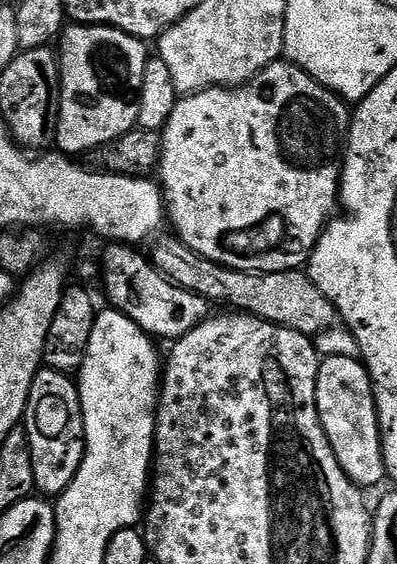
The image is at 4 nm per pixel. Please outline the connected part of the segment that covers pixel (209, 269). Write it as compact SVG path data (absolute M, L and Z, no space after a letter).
M162 235L162 240L154 239L153 252L151 251L151 263L177 288L191 290L210 302L217 300L221 304L230 304L230 309L258 316L260 320L266 320L272 324L281 324L284 328L290 328L296 332L302 332L304 336L317 338L320 332L325 332L333 323L338 323L339 313L335 305L311 282L311 278L304 271L294 270L292 272L244 272L223 266L219 262L211 262L211 258L203 258L195 250L191 250L178 240L176 235Z

